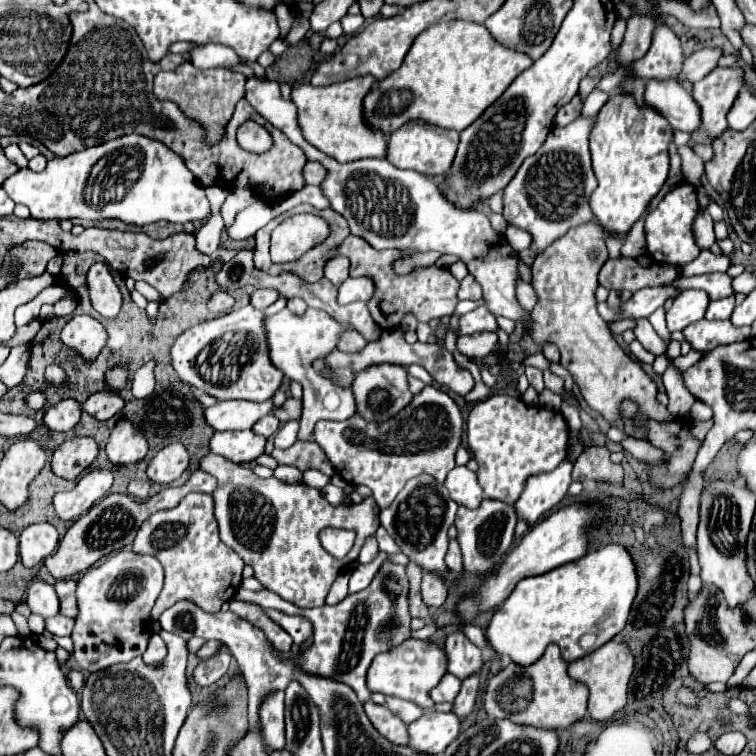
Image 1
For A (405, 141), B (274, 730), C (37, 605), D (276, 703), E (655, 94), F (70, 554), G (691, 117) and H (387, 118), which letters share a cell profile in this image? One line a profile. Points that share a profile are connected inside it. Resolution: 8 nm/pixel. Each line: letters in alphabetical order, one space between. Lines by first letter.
A
B D
C
E G
F
H

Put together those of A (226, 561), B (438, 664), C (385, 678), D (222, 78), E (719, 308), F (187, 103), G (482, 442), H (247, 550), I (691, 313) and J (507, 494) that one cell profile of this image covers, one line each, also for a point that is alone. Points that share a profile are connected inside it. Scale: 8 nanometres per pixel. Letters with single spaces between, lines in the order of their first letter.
A
B C
D F
E
G J
H
I

